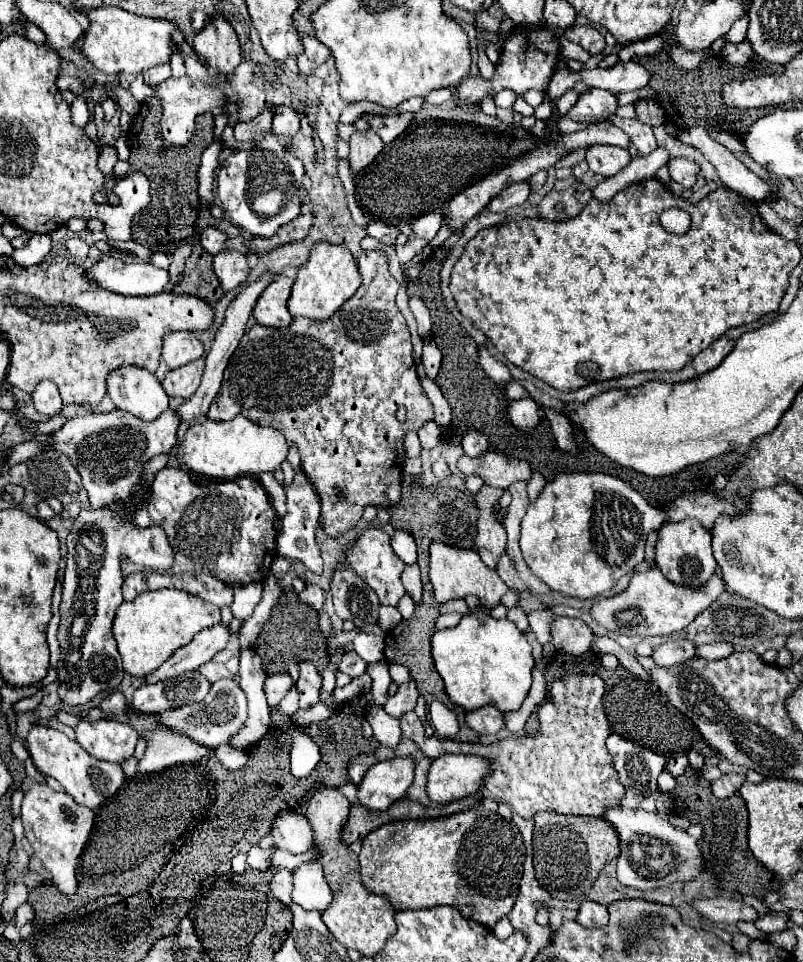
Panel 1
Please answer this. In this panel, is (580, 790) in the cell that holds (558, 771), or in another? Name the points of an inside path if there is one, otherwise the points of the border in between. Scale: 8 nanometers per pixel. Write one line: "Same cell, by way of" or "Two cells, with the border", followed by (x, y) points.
Same cell, by way of (568, 780)

